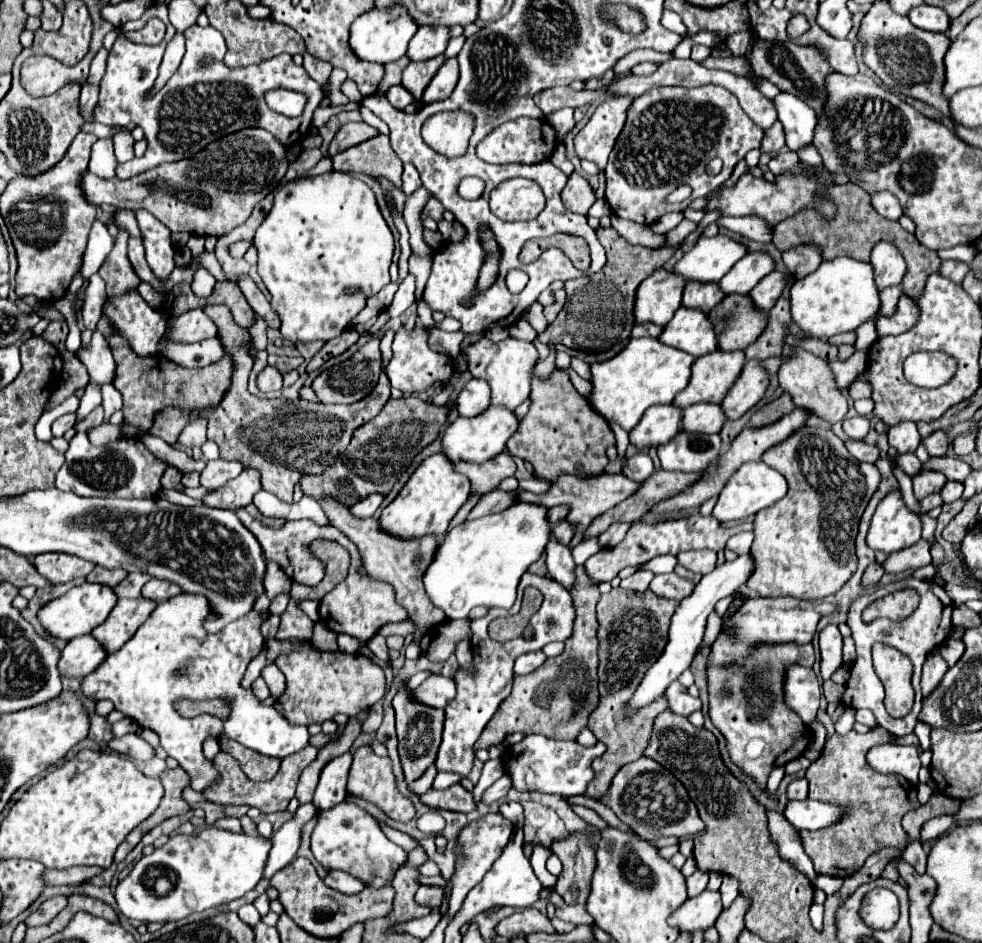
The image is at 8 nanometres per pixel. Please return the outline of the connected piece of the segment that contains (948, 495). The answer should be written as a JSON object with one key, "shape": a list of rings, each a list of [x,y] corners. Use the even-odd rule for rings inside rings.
{"shape":[[[948,481],[948,483],[944,485],[944,489],[940,491],[940,495],[942,495],[944,503],[952,503],[952,501],[956,501],[956,499],[962,497],[962,491],[964,491],[964,485],[962,485],[962,483]]]}

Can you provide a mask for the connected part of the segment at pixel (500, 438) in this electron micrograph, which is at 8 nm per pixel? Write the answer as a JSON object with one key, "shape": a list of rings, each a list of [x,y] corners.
{"shape":[[[490,405],[478,417],[470,417],[470,419],[458,417],[452,425],[448,425],[448,429],[444,431],[444,437],[442,437],[442,453],[452,465],[456,465],[460,461],[486,463],[486,461],[494,459],[498,453],[504,451],[506,441],[510,439],[510,435],[516,429],[518,429],[518,421],[516,421],[512,411],[508,411],[504,407]]]}

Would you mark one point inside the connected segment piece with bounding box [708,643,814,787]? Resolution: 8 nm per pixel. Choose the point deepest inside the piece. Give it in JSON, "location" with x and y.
{"location":[759,728]}

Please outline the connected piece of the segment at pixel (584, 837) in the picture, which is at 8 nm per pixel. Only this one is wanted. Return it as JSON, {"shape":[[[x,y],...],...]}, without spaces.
{"shape":[[[592,833],[570,835],[568,839],[554,841],[552,853],[556,853],[564,865],[562,879],[558,879],[554,891],[566,903],[584,903],[590,891],[590,879],[596,867],[594,847],[590,843]]]}

